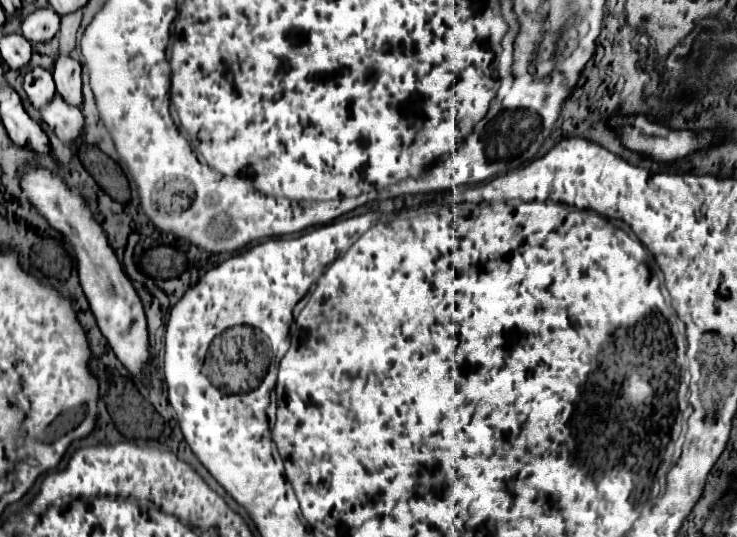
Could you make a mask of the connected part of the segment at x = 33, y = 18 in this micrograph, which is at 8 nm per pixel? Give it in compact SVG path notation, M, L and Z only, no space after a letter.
M50 6L34 10L22 22L22 36L34 44L50 42L58 30L60 30L60 18Z

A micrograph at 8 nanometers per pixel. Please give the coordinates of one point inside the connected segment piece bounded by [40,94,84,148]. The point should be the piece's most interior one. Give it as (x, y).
(68, 123)

